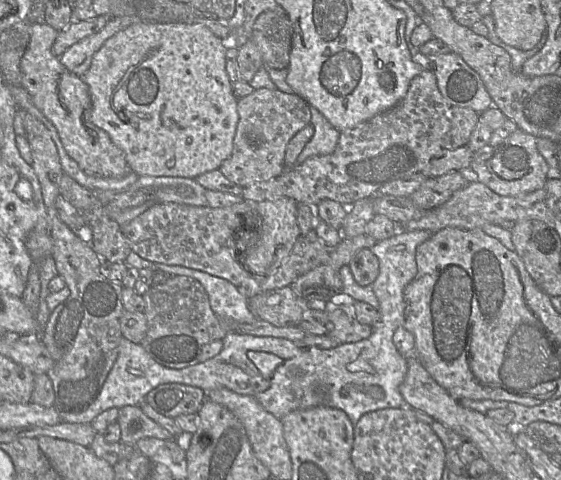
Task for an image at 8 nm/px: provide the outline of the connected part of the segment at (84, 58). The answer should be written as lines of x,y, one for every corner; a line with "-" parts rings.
134,16
111,18
101,31
71,46
59,58
61,64
70,72
83,77
90,68
94,54
103,44
117,32
138,22
144,21

